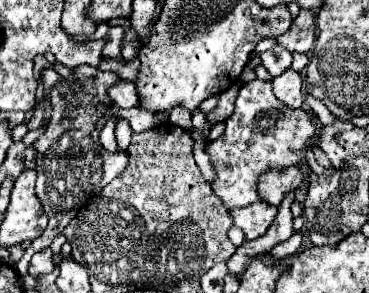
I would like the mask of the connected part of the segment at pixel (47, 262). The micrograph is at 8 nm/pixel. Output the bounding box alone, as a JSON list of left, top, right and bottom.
[28,249,54,277]

